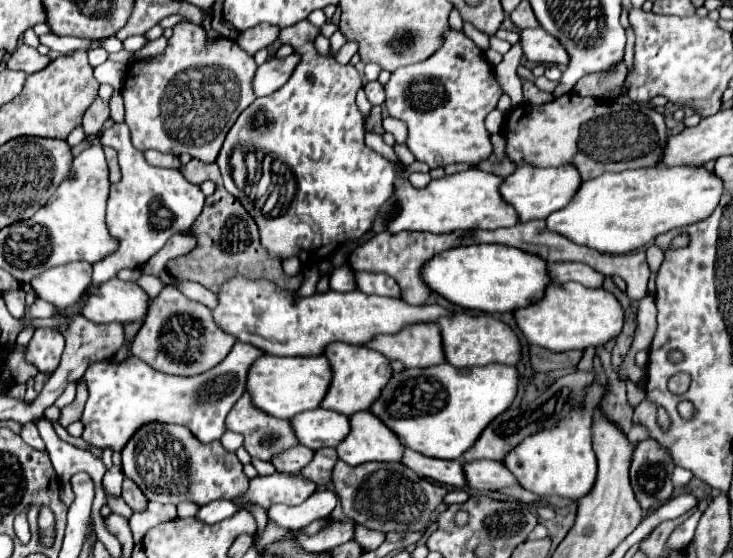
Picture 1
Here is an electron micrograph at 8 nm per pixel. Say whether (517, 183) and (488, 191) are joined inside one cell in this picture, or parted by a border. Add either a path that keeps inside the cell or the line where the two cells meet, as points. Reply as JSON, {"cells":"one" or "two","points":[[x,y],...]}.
{"cells":"two","points":[[503,179],[498,188],[500,196],[514,207],[519,223]]}

